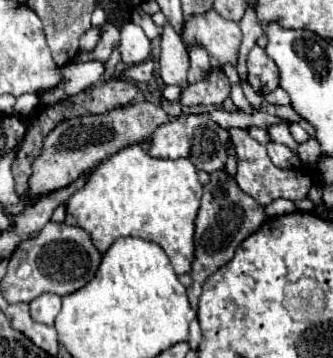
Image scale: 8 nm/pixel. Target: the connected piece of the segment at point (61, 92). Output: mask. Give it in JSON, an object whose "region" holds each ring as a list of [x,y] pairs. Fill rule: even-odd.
{"region":[[[68,62],[60,68],[60,84],[40,96],[40,106],[54,106],[54,102],[62,102],[62,98],[70,98],[88,86],[98,84],[102,76],[104,66],[100,62]]]}

